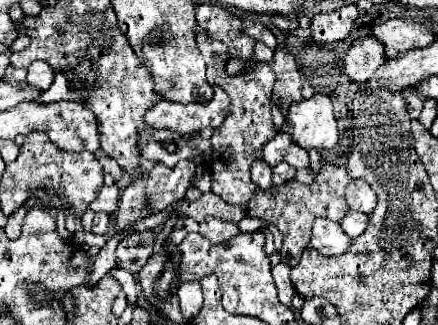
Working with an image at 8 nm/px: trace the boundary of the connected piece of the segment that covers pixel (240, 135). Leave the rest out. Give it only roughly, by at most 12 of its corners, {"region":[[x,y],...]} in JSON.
{"region":[[201,29],[207,81],[231,99],[205,159],[211,191],[245,205],[253,159],[279,131],[275,73],[229,75],[225,43]]}

